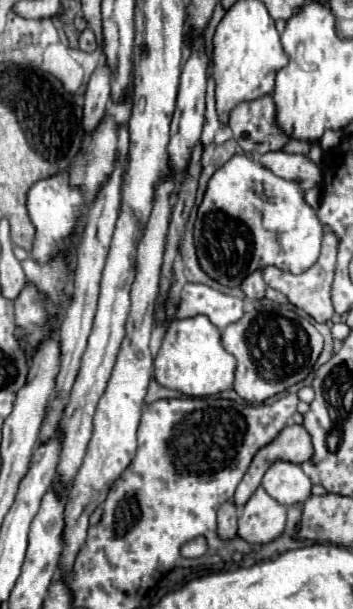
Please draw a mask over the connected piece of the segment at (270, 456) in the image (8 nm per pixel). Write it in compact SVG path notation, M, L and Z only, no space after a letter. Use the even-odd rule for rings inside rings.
M297 424L285 426L275 438L275 442L269 442L267 446L263 446L263 450L259 450L259 454L255 454L247 474L237 486L233 502L237 506L243 506L251 498L251 494L257 490L257 486L261 484L265 470L275 460L289 460L289 462L301 464L307 458L311 458L311 454L313 454L311 434L307 434L307 430L303 430L303 426L297 426Z

